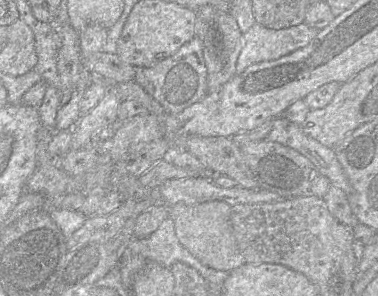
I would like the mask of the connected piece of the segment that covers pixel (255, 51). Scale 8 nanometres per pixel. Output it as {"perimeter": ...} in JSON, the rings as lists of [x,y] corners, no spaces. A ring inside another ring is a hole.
{"perimeter":[[[255,23],[242,35],[236,74],[253,64],[276,60],[306,46],[319,31],[306,23],[279,30]]]}

